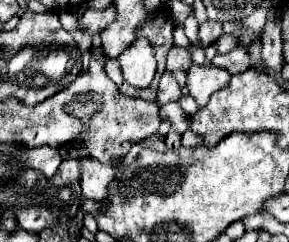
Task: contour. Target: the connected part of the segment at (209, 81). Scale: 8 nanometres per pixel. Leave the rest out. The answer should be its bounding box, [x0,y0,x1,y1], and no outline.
[188,65,230,107]

